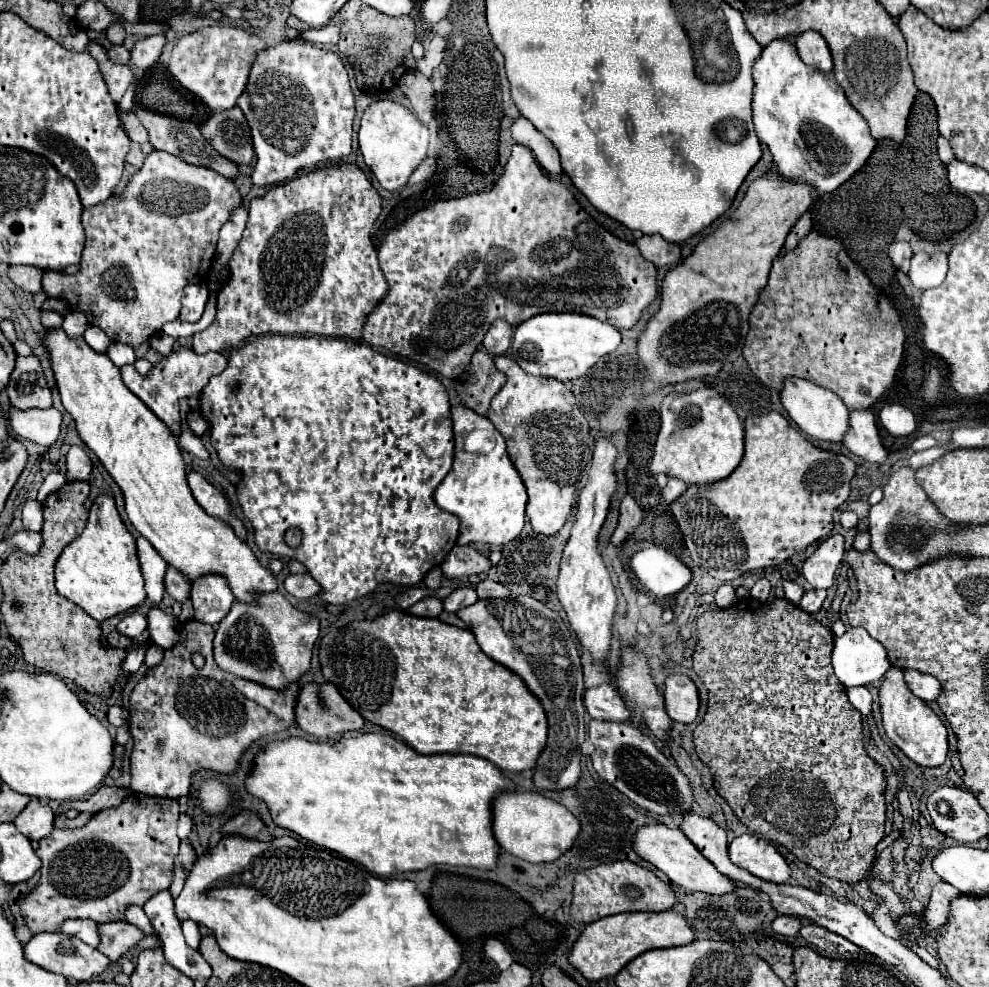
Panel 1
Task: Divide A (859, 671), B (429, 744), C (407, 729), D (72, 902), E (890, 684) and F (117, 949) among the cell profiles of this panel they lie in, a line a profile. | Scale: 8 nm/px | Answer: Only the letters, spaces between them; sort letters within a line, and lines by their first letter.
A
B C
D
E
F

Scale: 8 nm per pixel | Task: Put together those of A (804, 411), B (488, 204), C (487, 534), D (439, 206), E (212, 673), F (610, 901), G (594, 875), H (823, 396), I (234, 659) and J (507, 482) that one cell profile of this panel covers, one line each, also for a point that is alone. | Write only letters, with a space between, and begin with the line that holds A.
A H
B D
C J
E
F G
I

